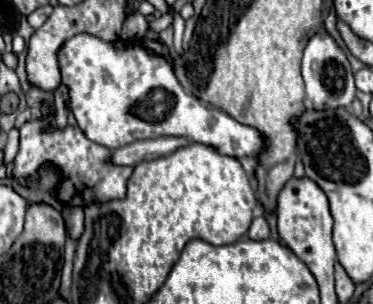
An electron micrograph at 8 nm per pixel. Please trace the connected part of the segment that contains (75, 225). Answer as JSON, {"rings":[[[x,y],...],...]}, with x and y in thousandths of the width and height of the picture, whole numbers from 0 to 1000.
{"rings":[[[198,684],[193,704],[172,704],[172,724],[177,724],[182,750],[188,750],[188,776],[198,789],[209,789],[220,757],[225,757],[225,697],[220,697],[220,684]]]}

